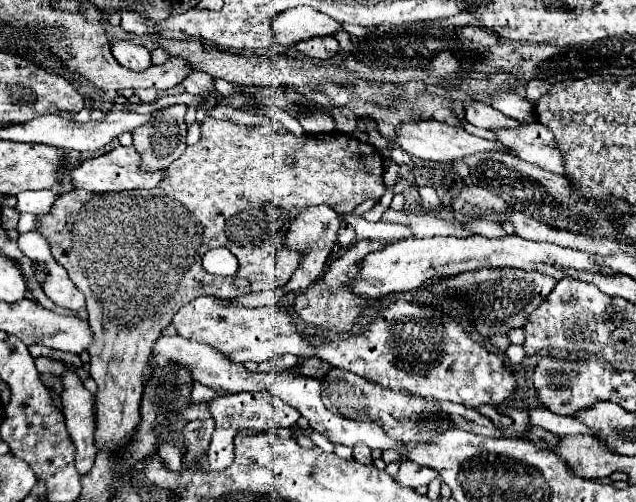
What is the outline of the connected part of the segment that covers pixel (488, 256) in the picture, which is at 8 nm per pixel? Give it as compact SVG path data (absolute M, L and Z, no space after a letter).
M469 236L469 238L403 238L393 244L385 244L383 250L367 254L357 264L357 274L353 276L353 284L349 286L355 294L365 298L383 298L387 294L409 292L419 288L431 278L455 276L459 272L479 270L479 268L523 268L523 270L539 270L555 280L561 280L565 274L561 268L575 268L587 272L601 272L601 274L615 274L611 268L597 266L591 262L591 256L581 250L571 250L563 246L555 246L549 242L531 242L521 236L505 236L505 238L483 238L483 236Z

